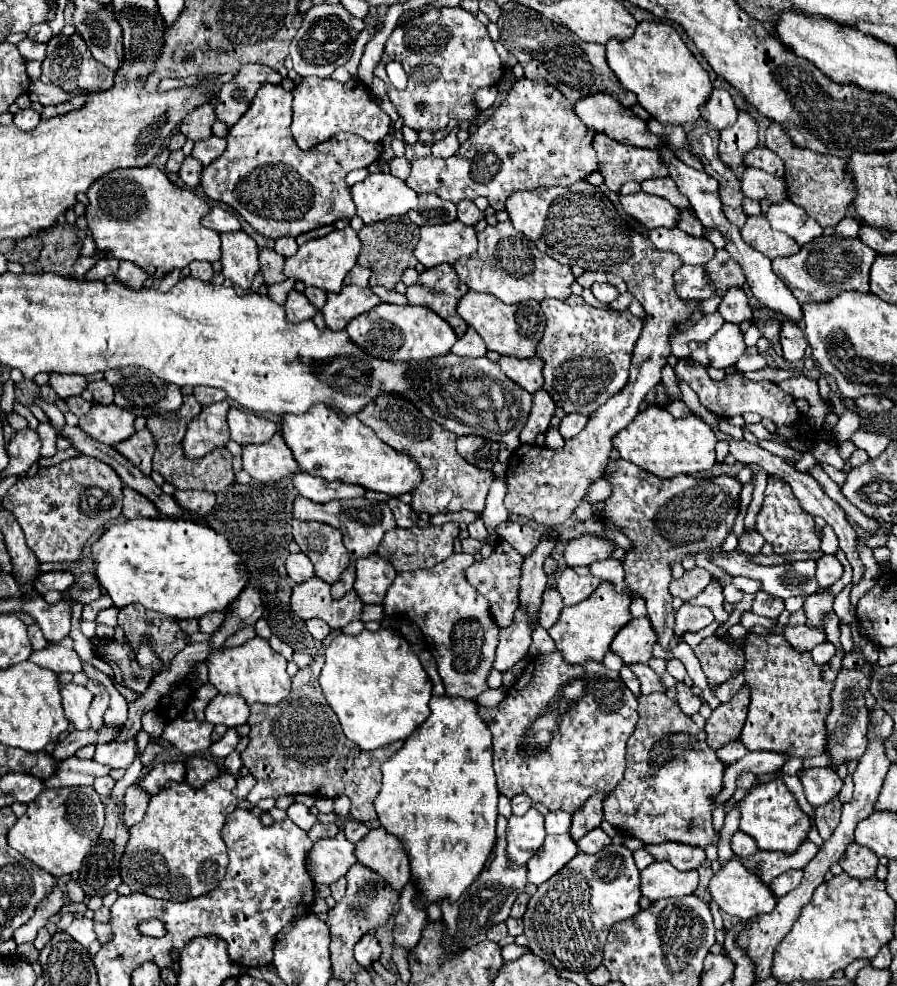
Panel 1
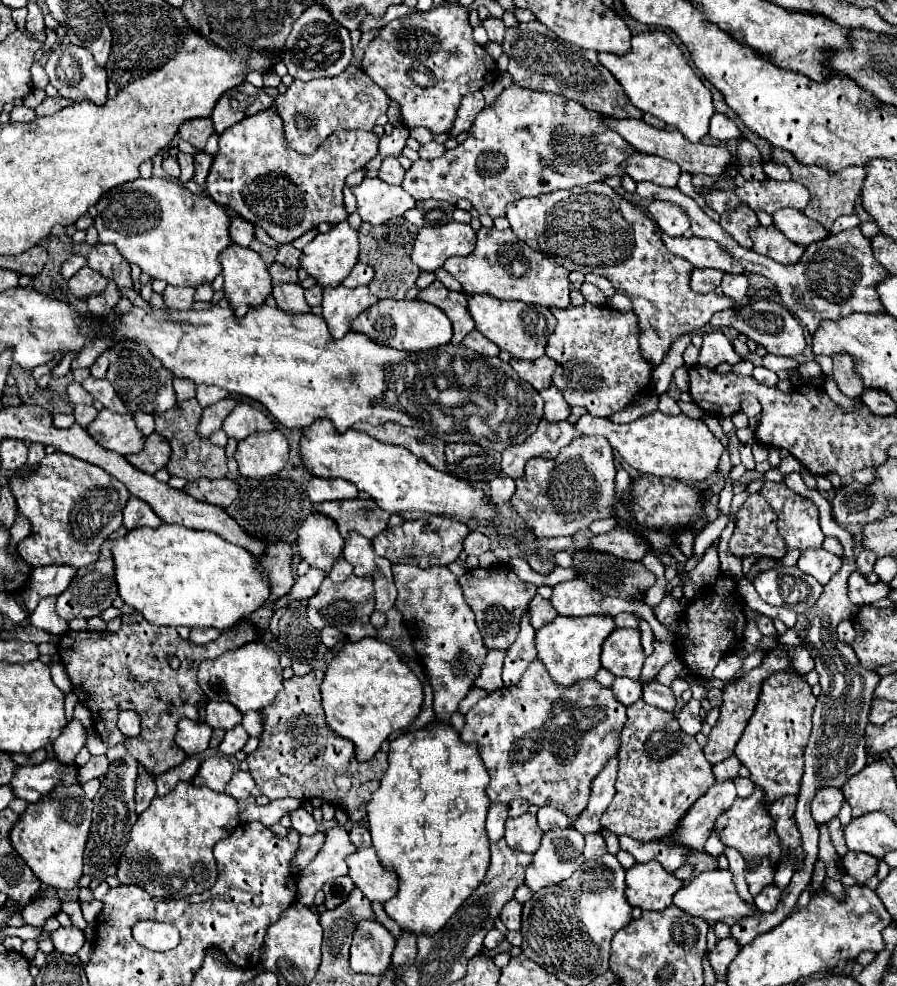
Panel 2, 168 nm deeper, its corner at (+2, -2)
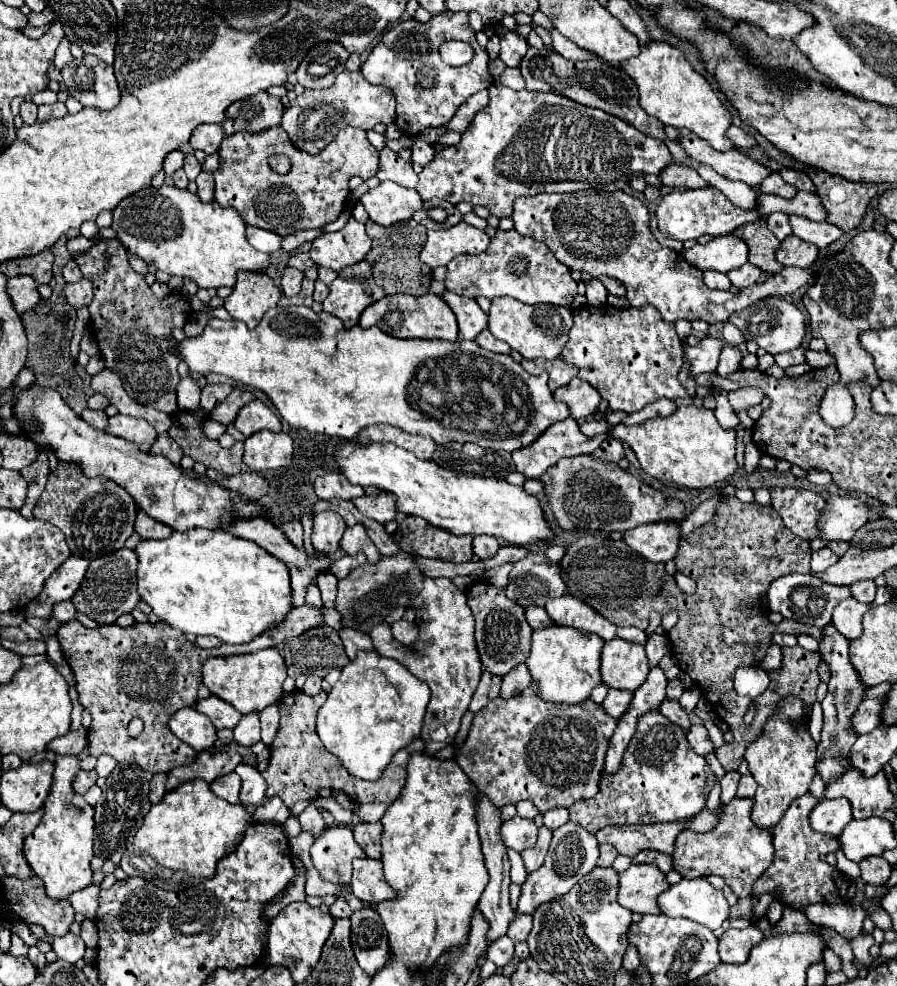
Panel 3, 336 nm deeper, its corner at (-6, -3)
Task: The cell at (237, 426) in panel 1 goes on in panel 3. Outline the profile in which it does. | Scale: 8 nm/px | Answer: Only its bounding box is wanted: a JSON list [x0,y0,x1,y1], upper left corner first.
[234,399,282,437]

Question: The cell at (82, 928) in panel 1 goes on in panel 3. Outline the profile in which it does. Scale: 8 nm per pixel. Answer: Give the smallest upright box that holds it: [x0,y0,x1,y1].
[52,933,86,963]

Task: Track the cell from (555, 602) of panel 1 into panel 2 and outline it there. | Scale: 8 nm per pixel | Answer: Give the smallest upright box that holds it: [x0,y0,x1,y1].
[528,596,558,630]

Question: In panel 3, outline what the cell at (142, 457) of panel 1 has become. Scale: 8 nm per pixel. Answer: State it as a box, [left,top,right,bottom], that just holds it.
[150,433,182,465]

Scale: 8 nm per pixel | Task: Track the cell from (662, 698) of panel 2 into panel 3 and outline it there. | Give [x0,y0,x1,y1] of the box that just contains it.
[658,699,690,731]

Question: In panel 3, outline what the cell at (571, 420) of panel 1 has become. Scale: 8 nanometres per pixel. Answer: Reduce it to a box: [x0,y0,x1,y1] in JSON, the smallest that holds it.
[580,405,738,489]

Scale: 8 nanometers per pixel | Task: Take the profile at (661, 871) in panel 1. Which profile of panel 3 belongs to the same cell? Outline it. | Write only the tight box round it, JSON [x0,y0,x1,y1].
[620,865,668,915]

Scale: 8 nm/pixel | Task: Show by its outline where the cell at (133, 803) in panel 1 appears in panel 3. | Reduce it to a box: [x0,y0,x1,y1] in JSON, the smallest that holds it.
[150,773,166,805]

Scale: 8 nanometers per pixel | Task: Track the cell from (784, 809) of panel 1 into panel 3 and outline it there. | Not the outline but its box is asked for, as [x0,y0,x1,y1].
[672,797,774,897]

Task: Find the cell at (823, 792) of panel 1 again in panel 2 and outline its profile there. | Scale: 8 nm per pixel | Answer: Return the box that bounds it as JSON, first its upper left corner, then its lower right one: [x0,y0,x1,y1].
[812,788,844,824]

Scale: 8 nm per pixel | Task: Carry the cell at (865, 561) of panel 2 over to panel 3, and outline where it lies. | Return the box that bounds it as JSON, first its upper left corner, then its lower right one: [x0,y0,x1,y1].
[852,579,876,603]

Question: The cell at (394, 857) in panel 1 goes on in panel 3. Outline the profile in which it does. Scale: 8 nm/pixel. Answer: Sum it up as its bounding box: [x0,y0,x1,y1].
[350,859,396,903]

